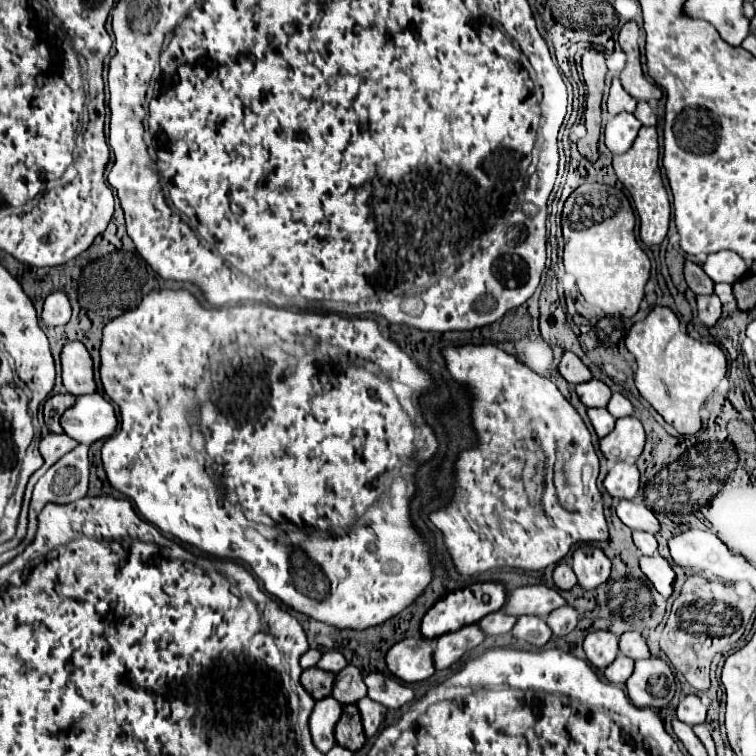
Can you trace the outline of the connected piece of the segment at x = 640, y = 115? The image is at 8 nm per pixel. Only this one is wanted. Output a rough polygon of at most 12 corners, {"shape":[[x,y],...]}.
{"shape":[[637,102],[635,116],[645,126],[657,118],[647,102]]}

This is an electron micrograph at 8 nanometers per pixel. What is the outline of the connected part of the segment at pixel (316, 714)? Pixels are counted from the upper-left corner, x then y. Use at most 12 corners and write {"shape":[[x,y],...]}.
{"shape":[[327,696],[309,716],[311,736],[323,754],[335,746],[341,704]]}

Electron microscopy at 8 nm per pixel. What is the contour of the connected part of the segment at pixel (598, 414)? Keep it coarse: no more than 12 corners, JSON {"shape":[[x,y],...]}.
{"shape":[[589,408],[591,426],[599,438],[615,428],[607,408]]}

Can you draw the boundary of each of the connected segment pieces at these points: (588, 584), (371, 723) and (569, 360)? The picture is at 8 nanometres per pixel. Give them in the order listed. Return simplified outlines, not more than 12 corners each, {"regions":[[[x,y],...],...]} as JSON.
{"regions":[[[583,544],[573,570],[583,588],[607,582],[611,562],[601,548]],[[371,698],[357,702],[365,736],[371,738],[385,720],[385,706]],[[563,352],[559,372],[569,384],[591,380],[589,368]]]}

